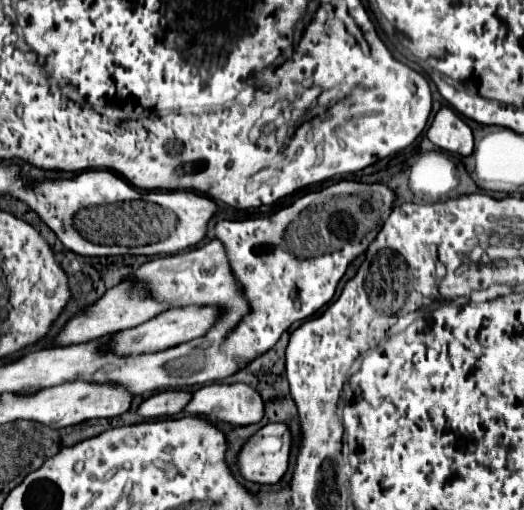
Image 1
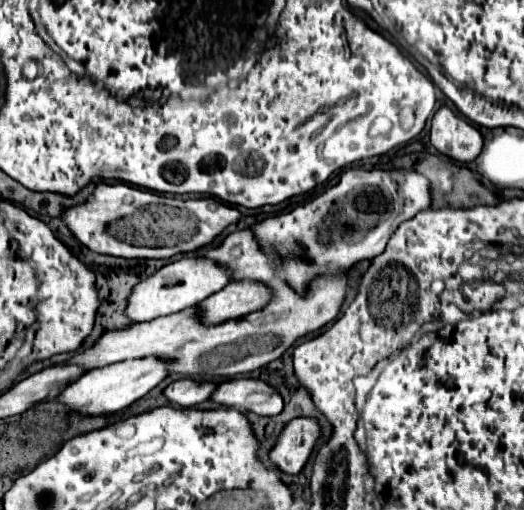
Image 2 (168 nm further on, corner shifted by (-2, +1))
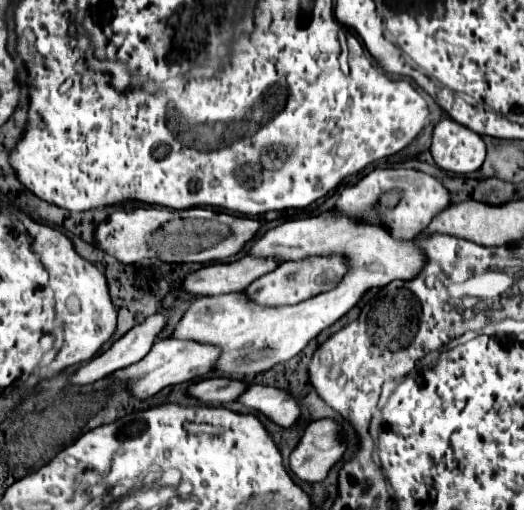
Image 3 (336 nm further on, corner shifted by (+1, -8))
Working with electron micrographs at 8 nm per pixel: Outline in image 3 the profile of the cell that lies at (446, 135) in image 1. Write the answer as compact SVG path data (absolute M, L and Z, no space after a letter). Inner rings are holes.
M442 119L432 133L430 153L438 167L452 173L474 173L480 169L486 157L486 145L482 137L454 119Z

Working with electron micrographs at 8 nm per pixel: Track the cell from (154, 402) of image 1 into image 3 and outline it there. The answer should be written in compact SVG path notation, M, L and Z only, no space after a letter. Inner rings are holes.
M212 377L212 379L202 379L198 383L190 383L190 387L186 389L186 395L202 403L224 405L224 403L236 401L242 389L246 389L244 381L236 381L228 377Z

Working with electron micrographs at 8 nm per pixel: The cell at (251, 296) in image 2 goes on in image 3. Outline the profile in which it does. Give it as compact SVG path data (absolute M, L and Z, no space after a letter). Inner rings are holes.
M310 257L306 261L290 261L278 265L274 271L266 273L252 281L244 293L246 297L262 307L280 307L280 305L294 305L308 297L314 297L322 291L330 291L346 273L344 257Z

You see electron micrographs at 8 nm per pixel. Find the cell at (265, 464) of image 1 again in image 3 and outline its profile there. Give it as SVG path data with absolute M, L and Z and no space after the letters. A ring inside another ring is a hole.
M332 419L312 421L294 451L290 453L290 471L308 483L322 481L330 467L344 453L340 425Z

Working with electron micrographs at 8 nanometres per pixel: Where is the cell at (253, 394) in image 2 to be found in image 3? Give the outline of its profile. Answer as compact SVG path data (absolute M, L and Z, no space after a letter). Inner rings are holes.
M248 385L238 401L248 409L260 411L280 427L290 427L298 419L298 405L294 405L294 397L286 397L286 393L276 387Z

